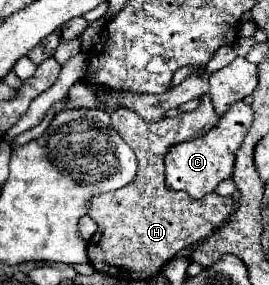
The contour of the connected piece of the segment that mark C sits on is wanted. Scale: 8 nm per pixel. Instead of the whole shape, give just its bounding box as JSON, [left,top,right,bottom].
[165,100,253,200]

